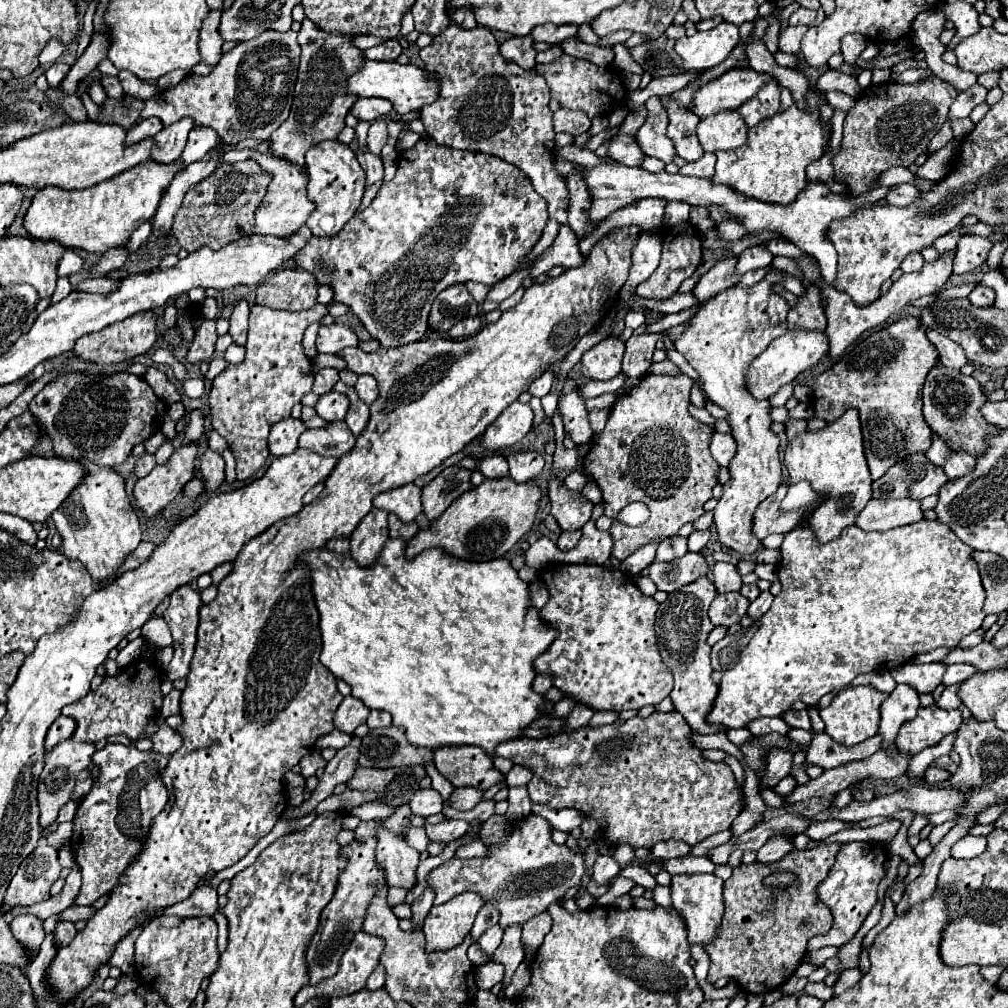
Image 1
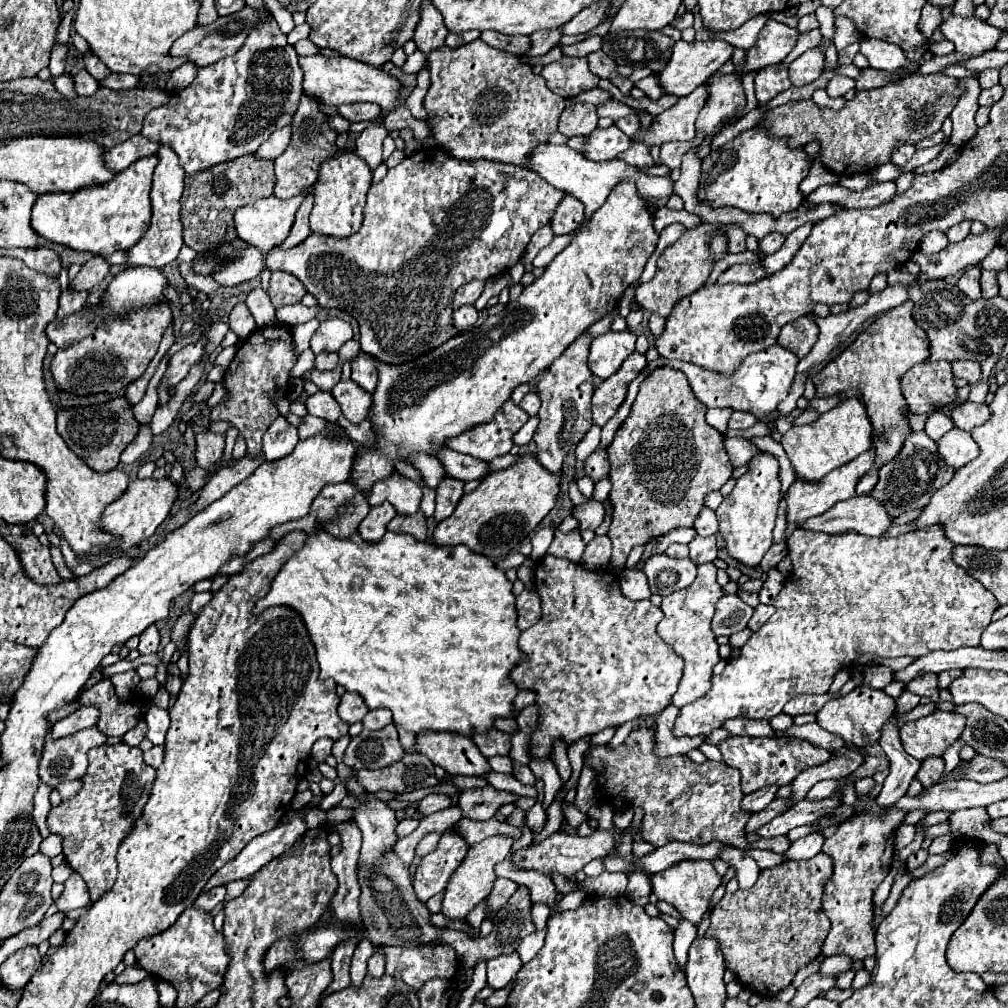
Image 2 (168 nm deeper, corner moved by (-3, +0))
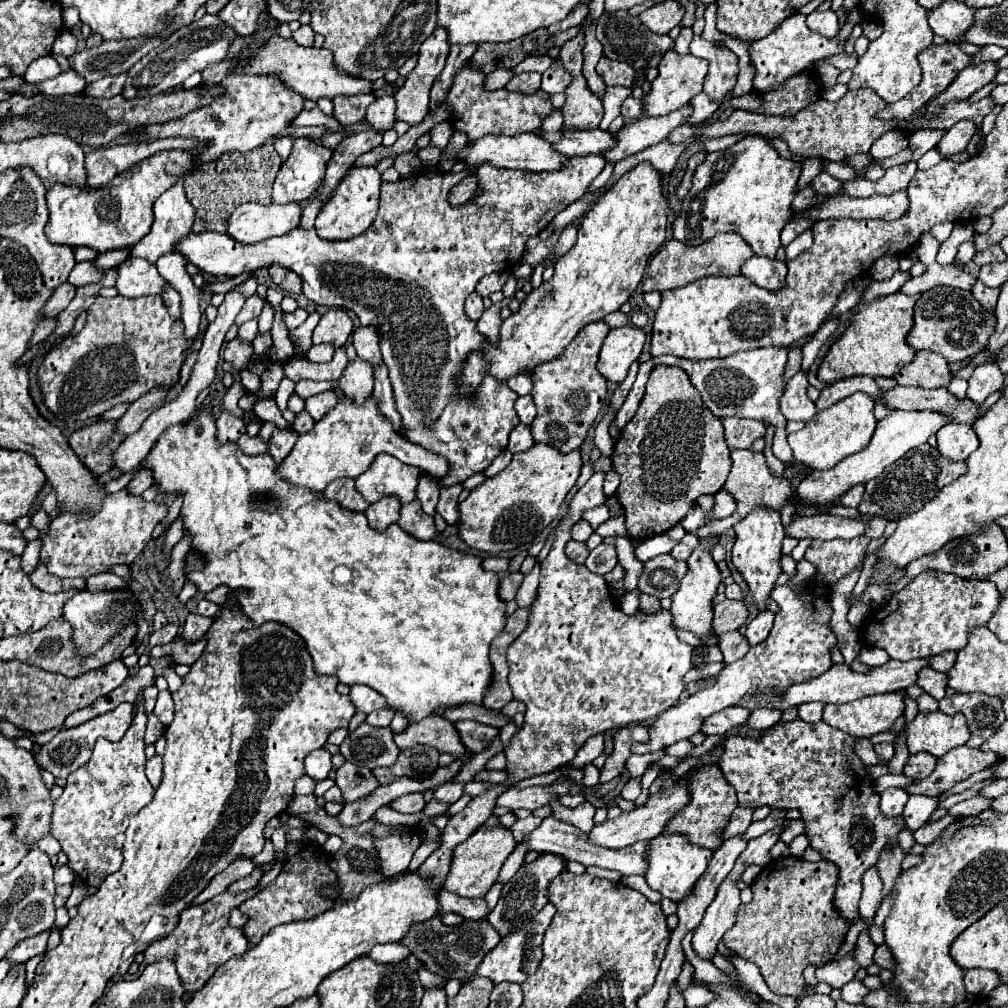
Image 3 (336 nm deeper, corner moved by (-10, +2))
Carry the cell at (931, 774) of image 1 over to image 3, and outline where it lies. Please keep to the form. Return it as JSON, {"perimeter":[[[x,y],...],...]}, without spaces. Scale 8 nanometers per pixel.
{"perimeter":[[[915,753],[915,755],[909,755],[905,767],[903,767],[903,773],[911,779],[925,779],[931,775],[931,771],[935,769],[935,757],[933,755],[927,755],[927,753]]]}

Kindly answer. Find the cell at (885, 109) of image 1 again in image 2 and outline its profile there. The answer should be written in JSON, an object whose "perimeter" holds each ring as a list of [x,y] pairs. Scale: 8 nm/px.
{"perimeter":[[[912,73],[896,83],[884,85],[884,89],[858,91],[844,109],[834,111],[818,107],[814,101],[788,101],[766,113],[762,125],[766,125],[772,137],[790,137],[788,145],[800,147],[818,139],[822,147],[822,163],[838,177],[856,173],[872,173],[876,167],[890,163],[892,153],[900,145],[916,145],[922,139],[942,129],[944,119],[954,109],[960,97],[958,81],[944,73],[918,75]]]}

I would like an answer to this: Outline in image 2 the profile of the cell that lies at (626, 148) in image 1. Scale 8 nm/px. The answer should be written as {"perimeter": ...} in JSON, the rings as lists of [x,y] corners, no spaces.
{"perimeter":[[[616,125],[608,129],[596,129],[590,133],[588,143],[584,147],[584,155],[592,161],[608,161],[616,159],[630,147],[630,137],[624,135]]]}

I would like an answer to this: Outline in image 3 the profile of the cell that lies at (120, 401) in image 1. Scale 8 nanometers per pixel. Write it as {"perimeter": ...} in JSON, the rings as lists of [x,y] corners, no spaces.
{"perimeter":[[[101,421],[75,431],[69,445],[93,475],[103,475],[111,469],[111,455],[123,439],[123,435],[115,433],[115,421]]]}

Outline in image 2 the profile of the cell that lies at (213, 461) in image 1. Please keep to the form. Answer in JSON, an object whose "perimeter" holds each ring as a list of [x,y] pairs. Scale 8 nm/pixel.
{"perimeter":[[[206,433],[196,437],[196,461],[202,469],[212,467],[216,461],[220,461],[224,453],[224,437]]]}

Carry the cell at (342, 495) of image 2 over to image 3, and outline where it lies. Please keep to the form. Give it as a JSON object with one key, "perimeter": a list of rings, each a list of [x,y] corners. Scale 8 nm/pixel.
{"perimeter":[[[339,479],[339,481],[333,481],[325,487],[325,499],[331,499],[331,501],[337,501],[341,507],[349,509],[349,511],[365,511],[369,507],[367,501],[363,501],[363,497],[357,493],[355,489],[355,483],[353,479]]]}

